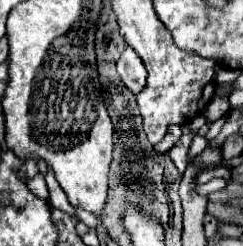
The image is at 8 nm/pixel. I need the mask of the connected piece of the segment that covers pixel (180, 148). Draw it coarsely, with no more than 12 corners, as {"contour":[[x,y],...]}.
{"contour":[[185,133],[171,149],[169,157],[179,169],[185,171],[193,135]]}

